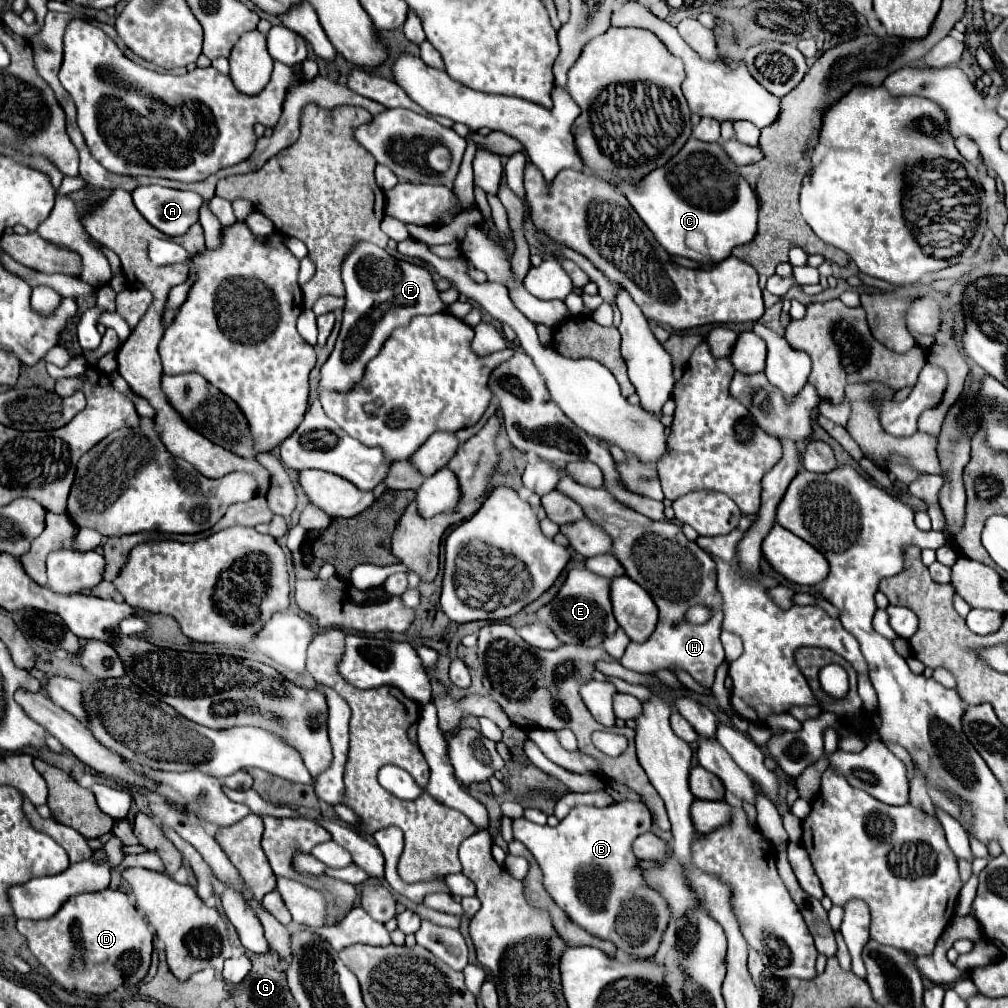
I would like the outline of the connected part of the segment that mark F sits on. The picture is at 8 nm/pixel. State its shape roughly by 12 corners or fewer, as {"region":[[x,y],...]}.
{"region":[[358,243],[318,393],[350,393],[388,335],[444,309],[426,267]]}

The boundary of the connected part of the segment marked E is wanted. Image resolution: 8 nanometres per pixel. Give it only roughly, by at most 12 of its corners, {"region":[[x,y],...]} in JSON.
{"region":[[570,569],[536,611],[562,643],[588,647],[618,629],[610,581]]}

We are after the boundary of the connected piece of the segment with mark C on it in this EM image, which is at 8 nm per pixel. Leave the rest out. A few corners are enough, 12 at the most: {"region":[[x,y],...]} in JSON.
{"region":[[718,143],[620,187],[670,255],[716,265],[756,235]]}

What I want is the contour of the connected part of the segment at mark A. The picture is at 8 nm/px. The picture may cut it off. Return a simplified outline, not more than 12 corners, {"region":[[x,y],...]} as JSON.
{"region":[[158,185],[132,191],[140,215],[168,237],[198,221],[202,199]]}

